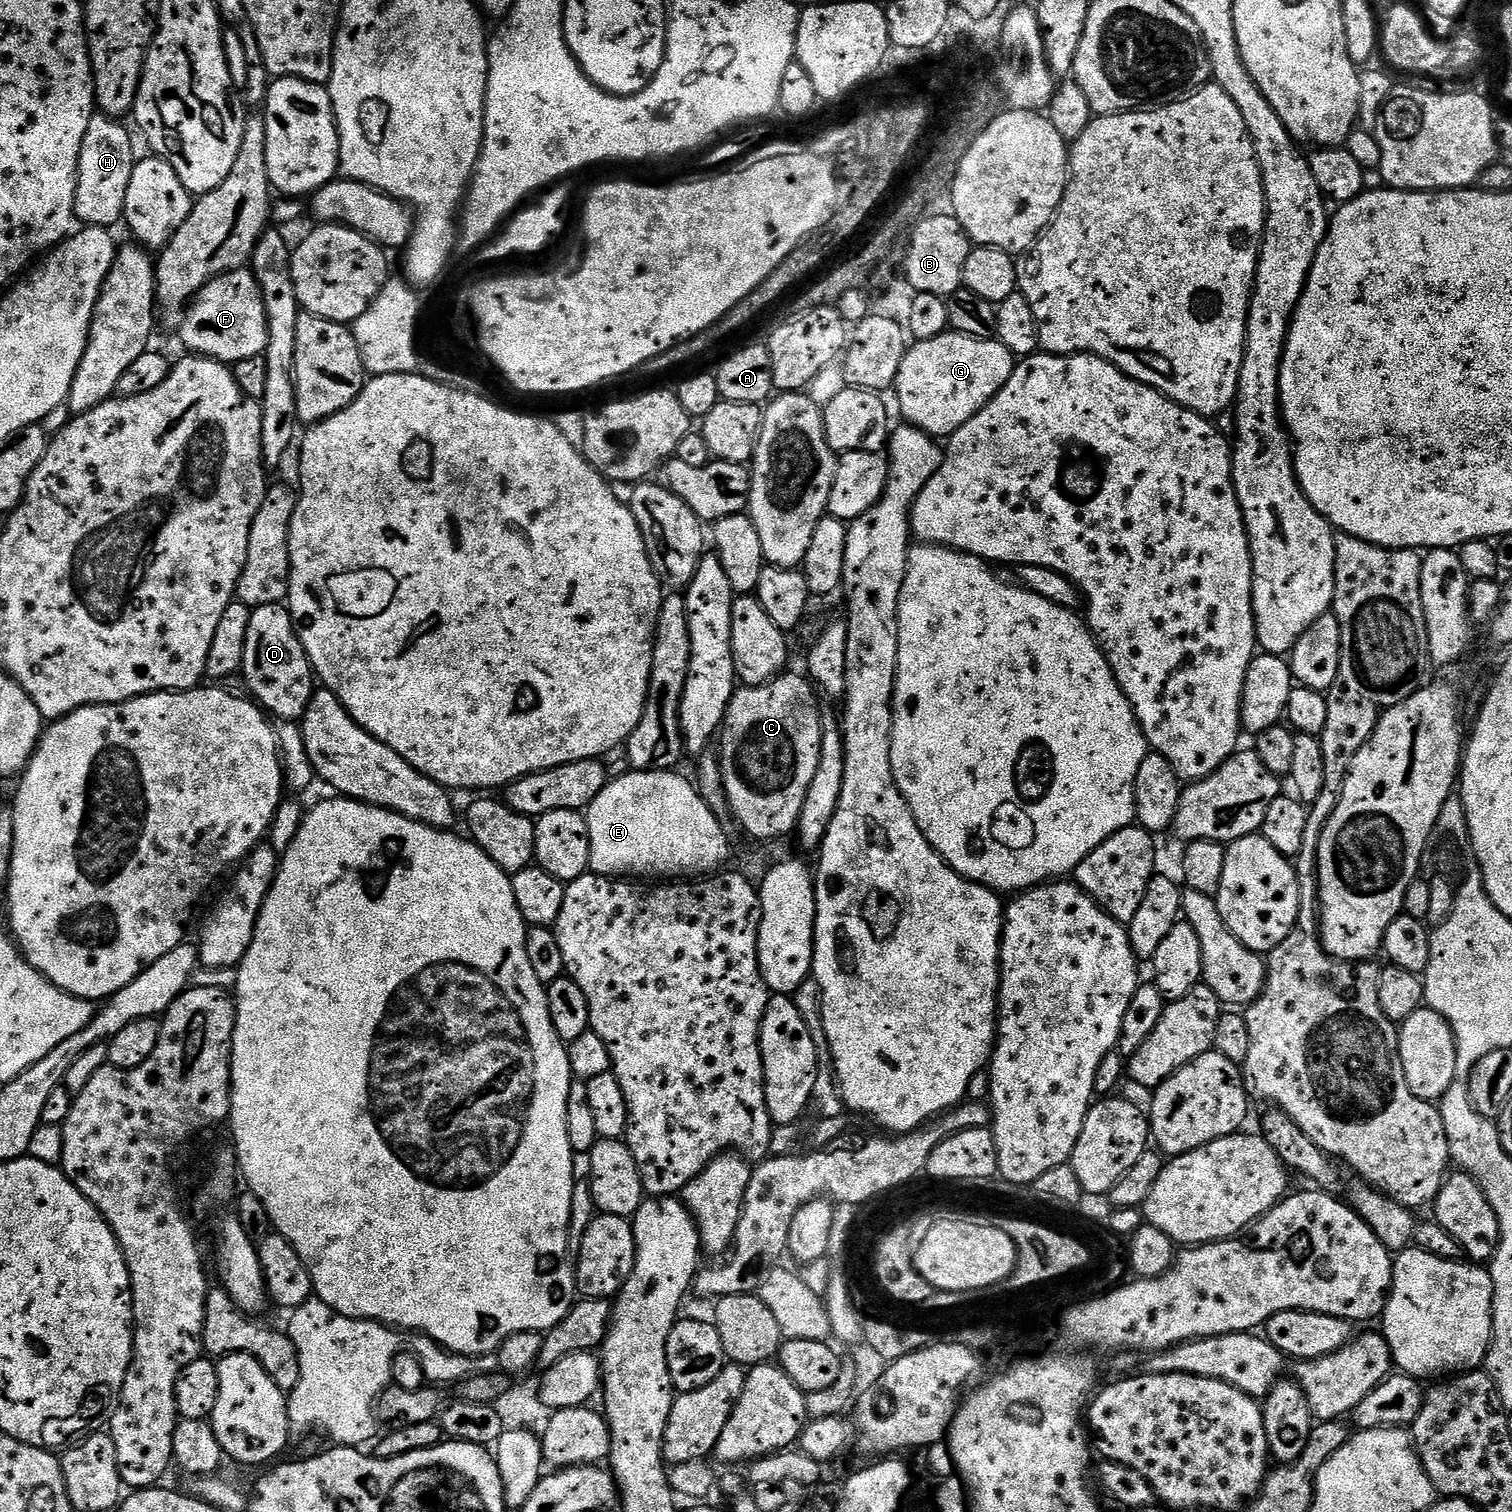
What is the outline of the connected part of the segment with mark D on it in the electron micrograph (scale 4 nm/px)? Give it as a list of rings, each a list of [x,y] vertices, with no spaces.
[[[284,604],[252,609],[250,630],[246,630],[246,654],[242,677],[248,683],[251,699],[265,713],[280,716],[281,721],[299,721],[314,691],[314,673],[306,650],[292,624]]]

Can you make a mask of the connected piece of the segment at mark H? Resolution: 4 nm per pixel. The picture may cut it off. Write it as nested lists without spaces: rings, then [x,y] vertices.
[[[103,114],[93,115],[90,126],[86,130],[86,138],[82,138],[82,150],[76,175],[76,193],[74,194],[74,214],[81,225],[89,228],[111,229],[112,224],[120,224],[124,219],[126,206],[126,186],[130,186],[130,174],[134,163],[132,156],[132,136],[123,128],[119,119]]]

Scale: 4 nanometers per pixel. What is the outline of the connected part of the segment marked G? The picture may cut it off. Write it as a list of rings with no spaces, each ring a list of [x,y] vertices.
[[[945,330],[933,340],[916,340],[902,358],[902,366],[898,370],[898,378],[894,385],[896,400],[900,403],[900,412],[907,423],[920,428],[933,438],[947,438],[960,429],[974,414],[978,414],[1006,386],[1010,374],[1018,363],[1006,346],[998,339],[979,340],[961,332]]]

